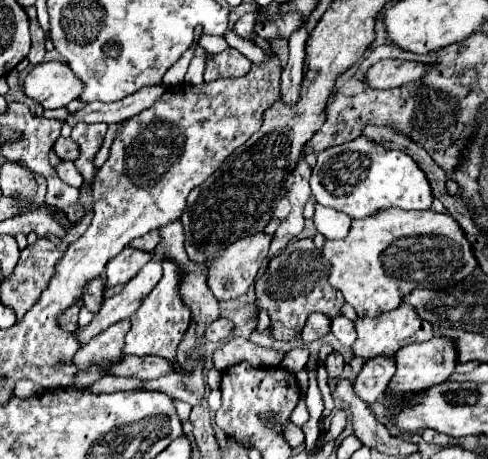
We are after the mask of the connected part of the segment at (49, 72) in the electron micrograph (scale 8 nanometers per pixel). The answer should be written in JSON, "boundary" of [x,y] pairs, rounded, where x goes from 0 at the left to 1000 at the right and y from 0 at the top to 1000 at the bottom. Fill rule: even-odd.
{"boundary":[[[84,135],[51,170],[47,200],[80,218],[88,235],[125,235],[170,200],[166,174],[133,135]]]}

